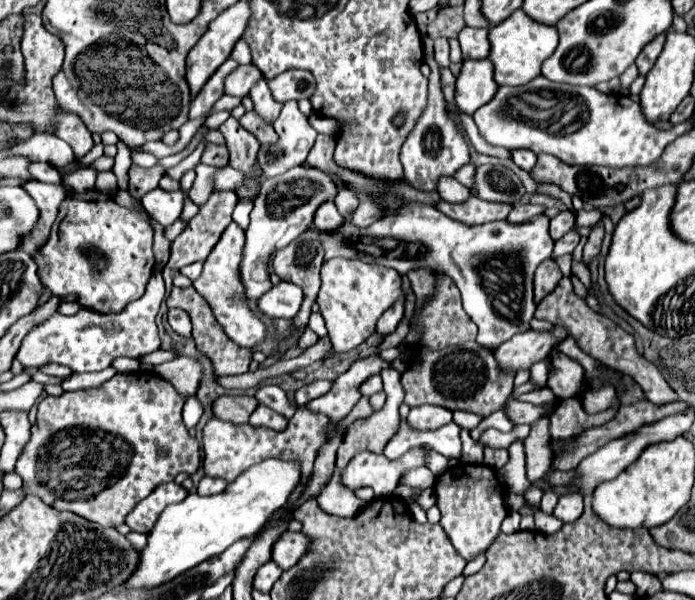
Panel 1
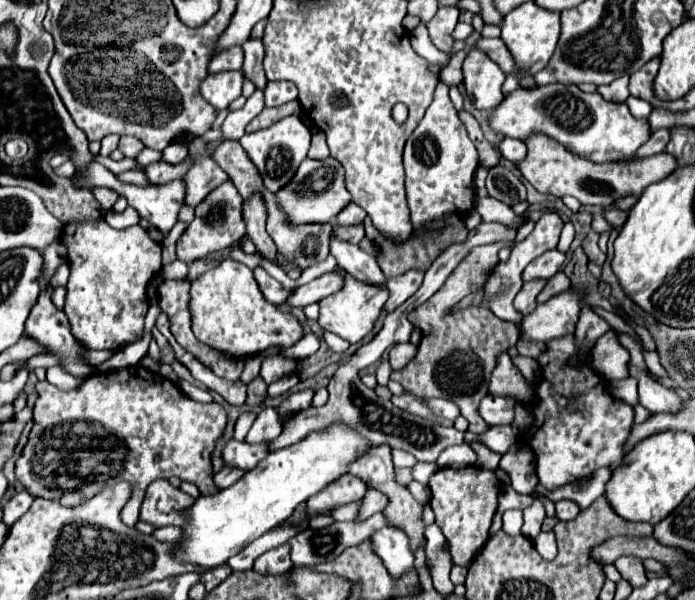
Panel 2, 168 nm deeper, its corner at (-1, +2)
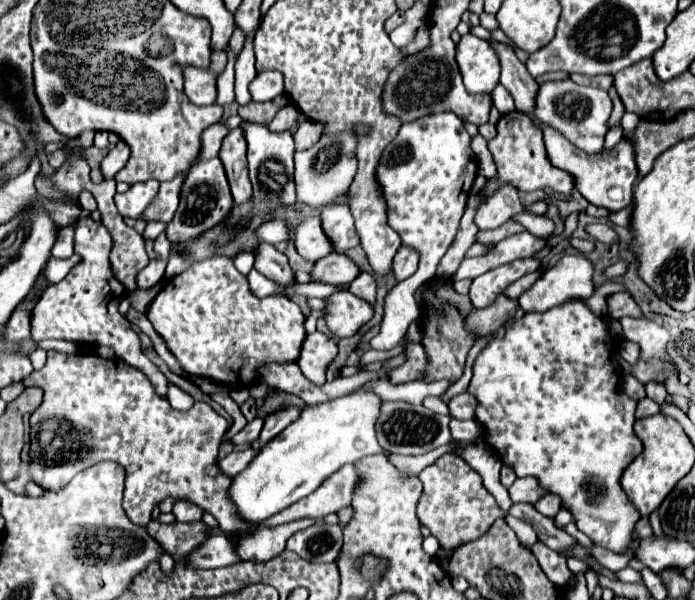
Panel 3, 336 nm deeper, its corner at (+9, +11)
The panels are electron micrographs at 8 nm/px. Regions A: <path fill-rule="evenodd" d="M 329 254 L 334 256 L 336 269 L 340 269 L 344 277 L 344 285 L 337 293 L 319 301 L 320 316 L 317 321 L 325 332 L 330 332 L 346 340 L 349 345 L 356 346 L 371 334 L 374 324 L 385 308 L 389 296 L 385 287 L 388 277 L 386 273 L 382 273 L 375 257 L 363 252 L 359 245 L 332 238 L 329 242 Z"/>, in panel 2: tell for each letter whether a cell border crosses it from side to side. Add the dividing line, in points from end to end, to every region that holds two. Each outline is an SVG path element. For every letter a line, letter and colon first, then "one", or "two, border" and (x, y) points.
A: two, border (341, 271), (347, 272), (367, 284), (384, 286)

